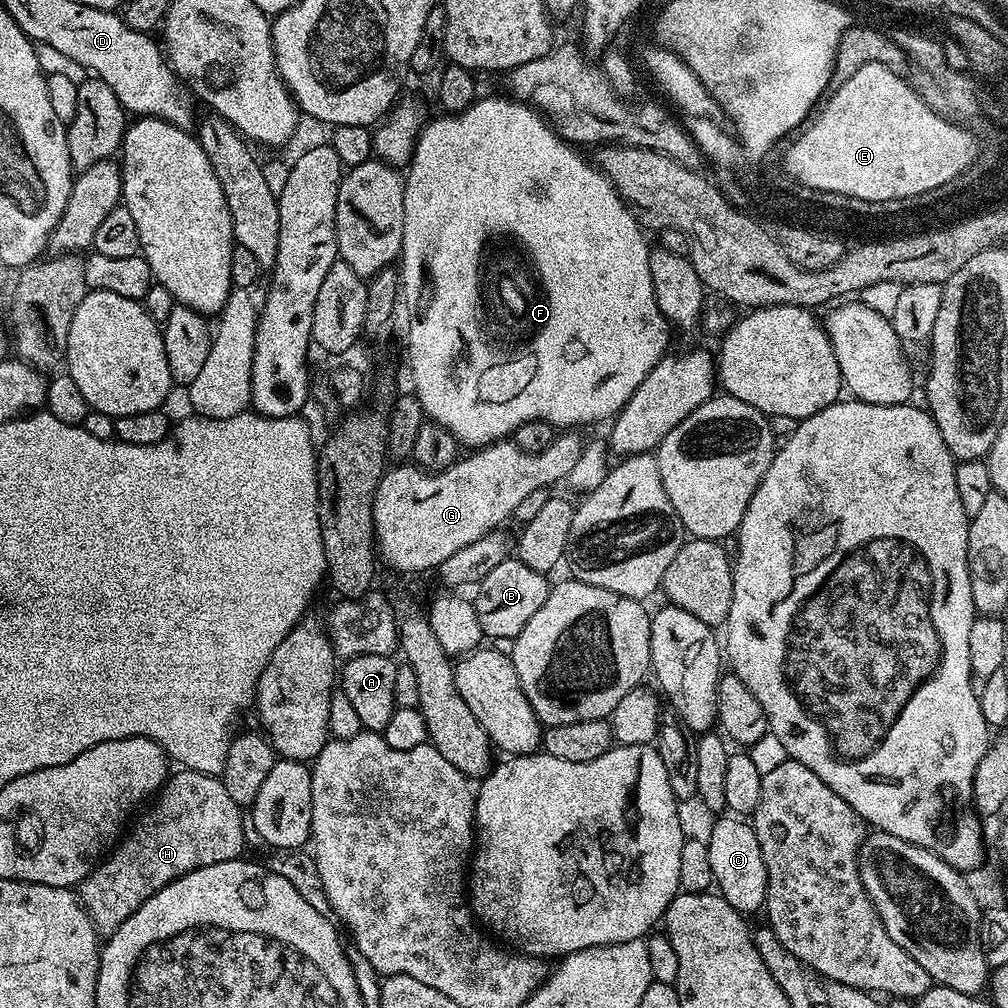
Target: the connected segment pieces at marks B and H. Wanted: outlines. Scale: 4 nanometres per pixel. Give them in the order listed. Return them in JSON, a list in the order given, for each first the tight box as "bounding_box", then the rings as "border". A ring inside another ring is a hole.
[{"bounding_box":[474,558,550,642],"border":[[[509,558],[498,562],[498,566],[494,566],[494,570],[490,570],[490,574],[486,574],[486,578],[482,578],[474,588],[478,622],[485,637],[493,636],[494,639],[505,642],[515,640],[526,622],[530,622],[530,618],[534,618],[534,613],[546,602],[549,587],[550,580],[545,573],[530,570],[530,566],[526,566],[521,560]]]},{"bounding_box":[78,771,246,937],"border":[[[176,771],[169,775],[164,787],[151,801],[152,809],[136,825],[131,825],[132,833],[130,828],[111,849],[110,855],[101,859],[78,886],[80,902],[101,937],[111,936],[142,902],[158,894],[162,886],[202,866],[239,860],[245,855],[246,820],[240,817],[241,805],[230,798],[223,779],[201,772]]]}]

